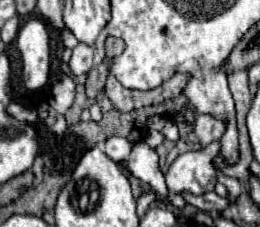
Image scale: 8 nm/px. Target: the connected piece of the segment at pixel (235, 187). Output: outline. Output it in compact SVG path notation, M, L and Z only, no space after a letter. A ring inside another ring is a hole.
M217 166L217 170L218 170L218 174L217 174L218 182L220 182L226 186L230 198L233 198L233 200L235 200L235 198L237 198L237 196L239 196L239 194L241 194L241 192L242 192L241 183L237 179L229 178L229 177L225 176L221 172L221 170L218 166Z

